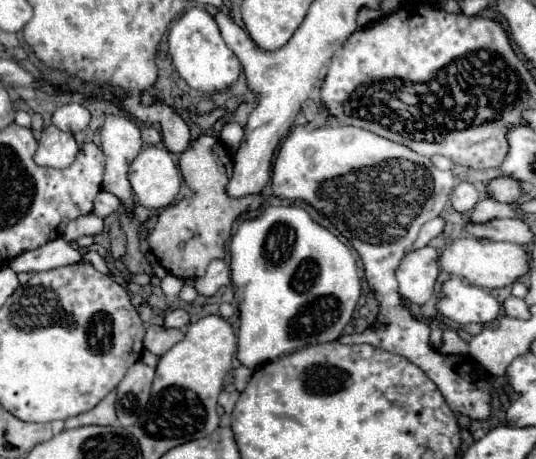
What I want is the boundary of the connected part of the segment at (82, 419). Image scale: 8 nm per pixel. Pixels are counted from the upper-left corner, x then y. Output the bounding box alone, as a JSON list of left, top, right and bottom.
[65,392,117,430]

